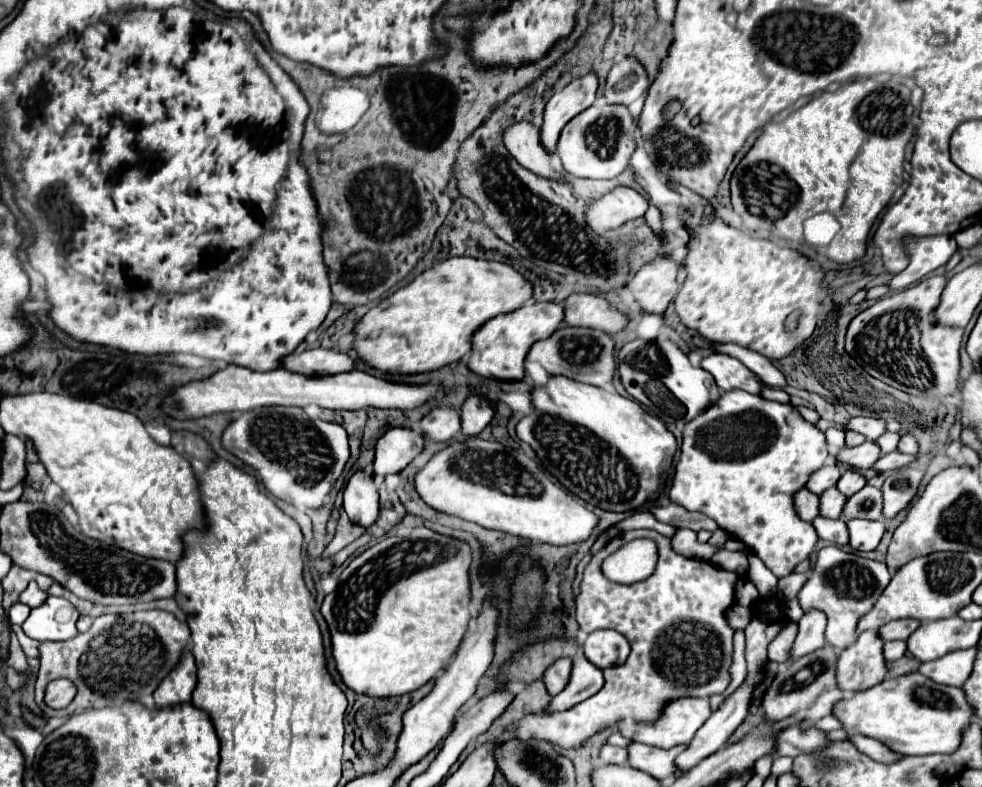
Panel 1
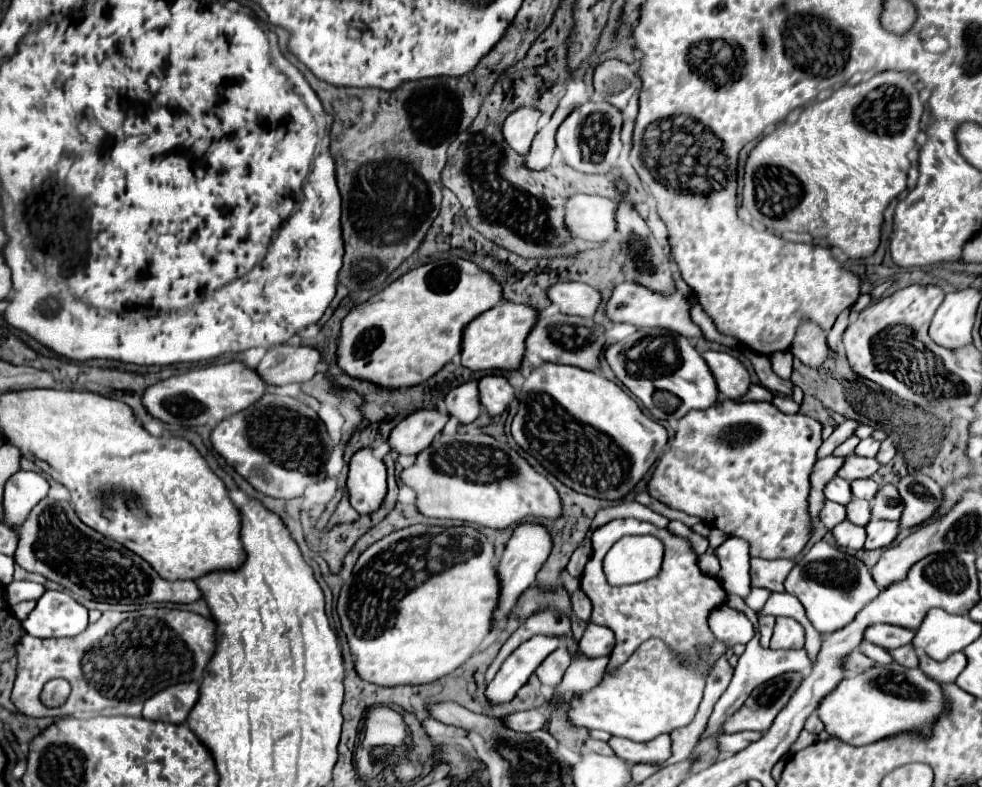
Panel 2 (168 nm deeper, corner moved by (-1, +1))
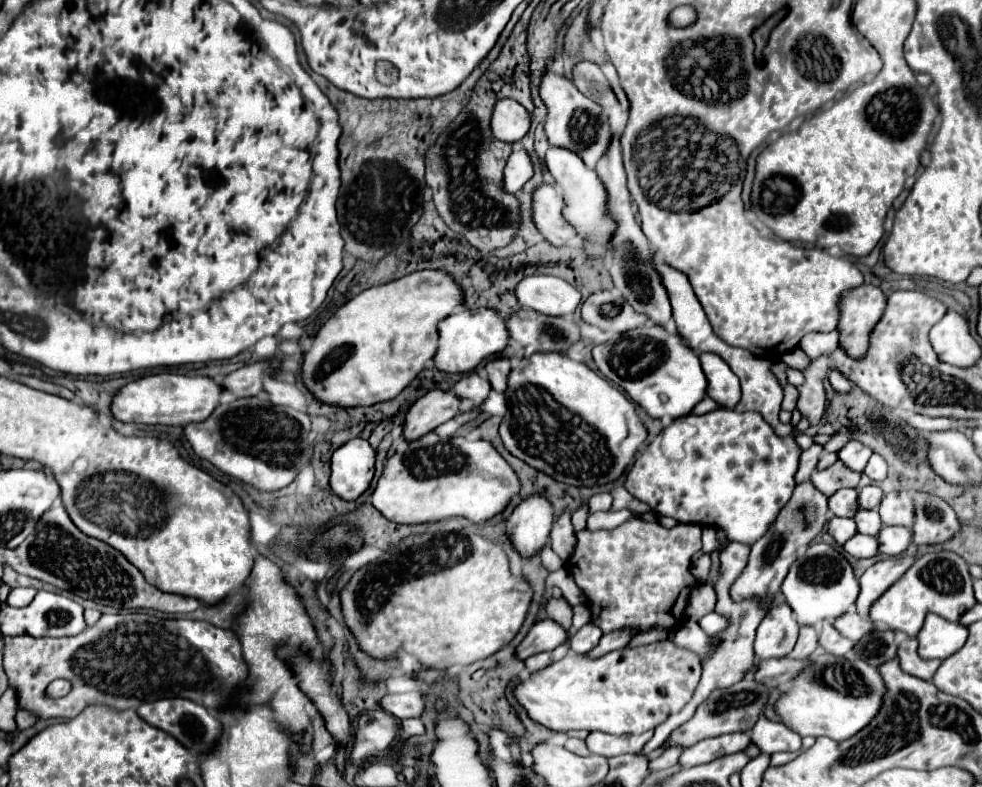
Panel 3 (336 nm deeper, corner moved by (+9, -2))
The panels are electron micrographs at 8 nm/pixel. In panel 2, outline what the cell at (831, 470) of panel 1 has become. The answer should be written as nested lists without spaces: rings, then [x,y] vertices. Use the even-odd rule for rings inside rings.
[[[835,476],[831,482],[827,482],[827,488],[823,490],[825,492],[825,498],[831,500],[831,502],[837,502],[837,504],[847,504],[851,500],[851,488],[849,488],[849,482]]]

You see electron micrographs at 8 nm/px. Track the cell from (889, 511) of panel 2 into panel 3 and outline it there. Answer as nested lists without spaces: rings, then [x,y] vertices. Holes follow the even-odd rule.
[[[887,493],[881,501],[879,515],[883,525],[913,527],[913,497],[911,493]]]

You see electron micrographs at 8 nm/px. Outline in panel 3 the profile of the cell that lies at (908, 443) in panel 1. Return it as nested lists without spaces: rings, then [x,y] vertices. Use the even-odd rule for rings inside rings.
[[[873,453],[863,473],[865,473],[871,481],[883,481],[883,479],[887,477],[887,463],[885,463],[885,459],[883,459],[881,455]]]

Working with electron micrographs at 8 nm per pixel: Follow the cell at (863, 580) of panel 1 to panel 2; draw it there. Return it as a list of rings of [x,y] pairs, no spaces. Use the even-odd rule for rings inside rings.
[[[823,540],[813,544],[813,548],[801,558],[801,562],[795,564],[785,580],[785,590],[799,598],[813,628],[823,636],[847,626],[859,614],[859,610],[865,608],[881,592],[871,578],[871,570],[859,558],[845,554]]]

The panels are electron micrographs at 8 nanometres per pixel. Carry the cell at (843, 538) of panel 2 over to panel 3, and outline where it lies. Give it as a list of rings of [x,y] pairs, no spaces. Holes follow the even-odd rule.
[[[857,533],[853,539],[849,539],[843,549],[857,557],[857,559],[863,559],[863,557],[875,557],[879,553],[879,541],[877,537],[871,537],[871,535],[861,535]]]

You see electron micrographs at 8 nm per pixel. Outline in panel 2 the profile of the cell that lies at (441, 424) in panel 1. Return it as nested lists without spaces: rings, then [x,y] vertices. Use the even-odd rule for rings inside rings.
[[[467,382],[457,388],[451,388],[449,394],[445,396],[445,410],[449,418],[455,418],[461,426],[471,424],[479,414],[479,394],[477,394],[477,382]]]

